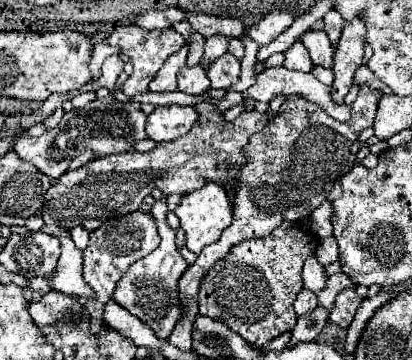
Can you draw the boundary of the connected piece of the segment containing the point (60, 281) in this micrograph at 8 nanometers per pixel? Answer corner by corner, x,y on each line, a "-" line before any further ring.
47,224
42,227
41,231
55,234
57,238
61,238
61,242
65,242
65,256
61,256
55,274
51,276
51,288
65,292
69,296
93,296
93,290
83,282
83,276
81,276
83,254
73,244
69,232
59,226

